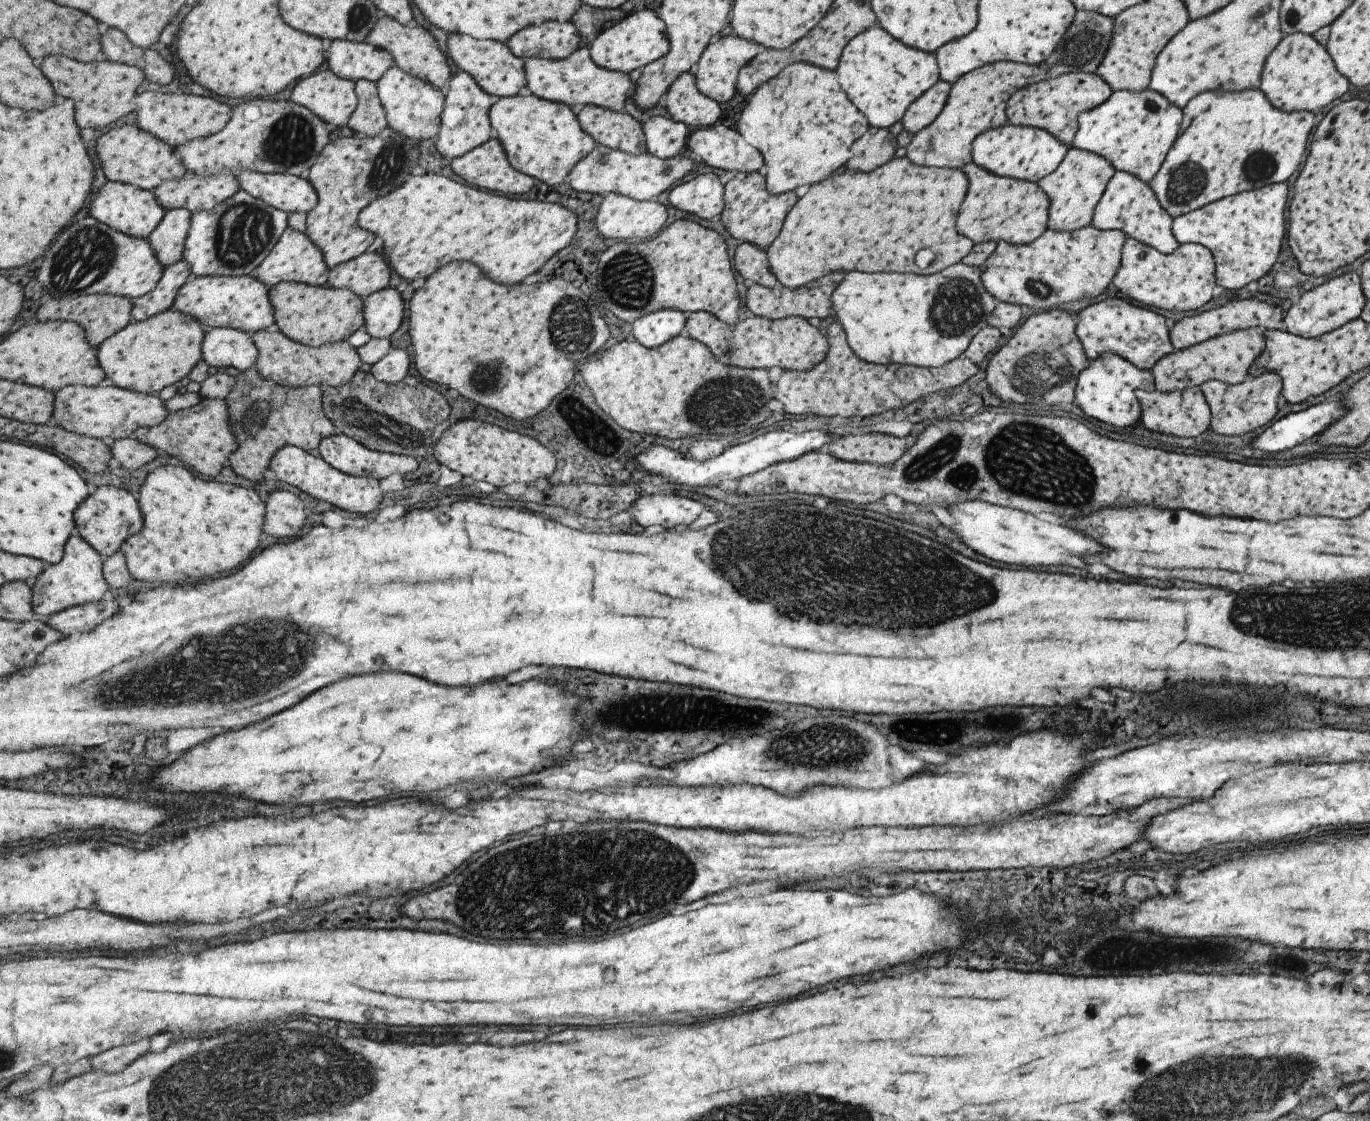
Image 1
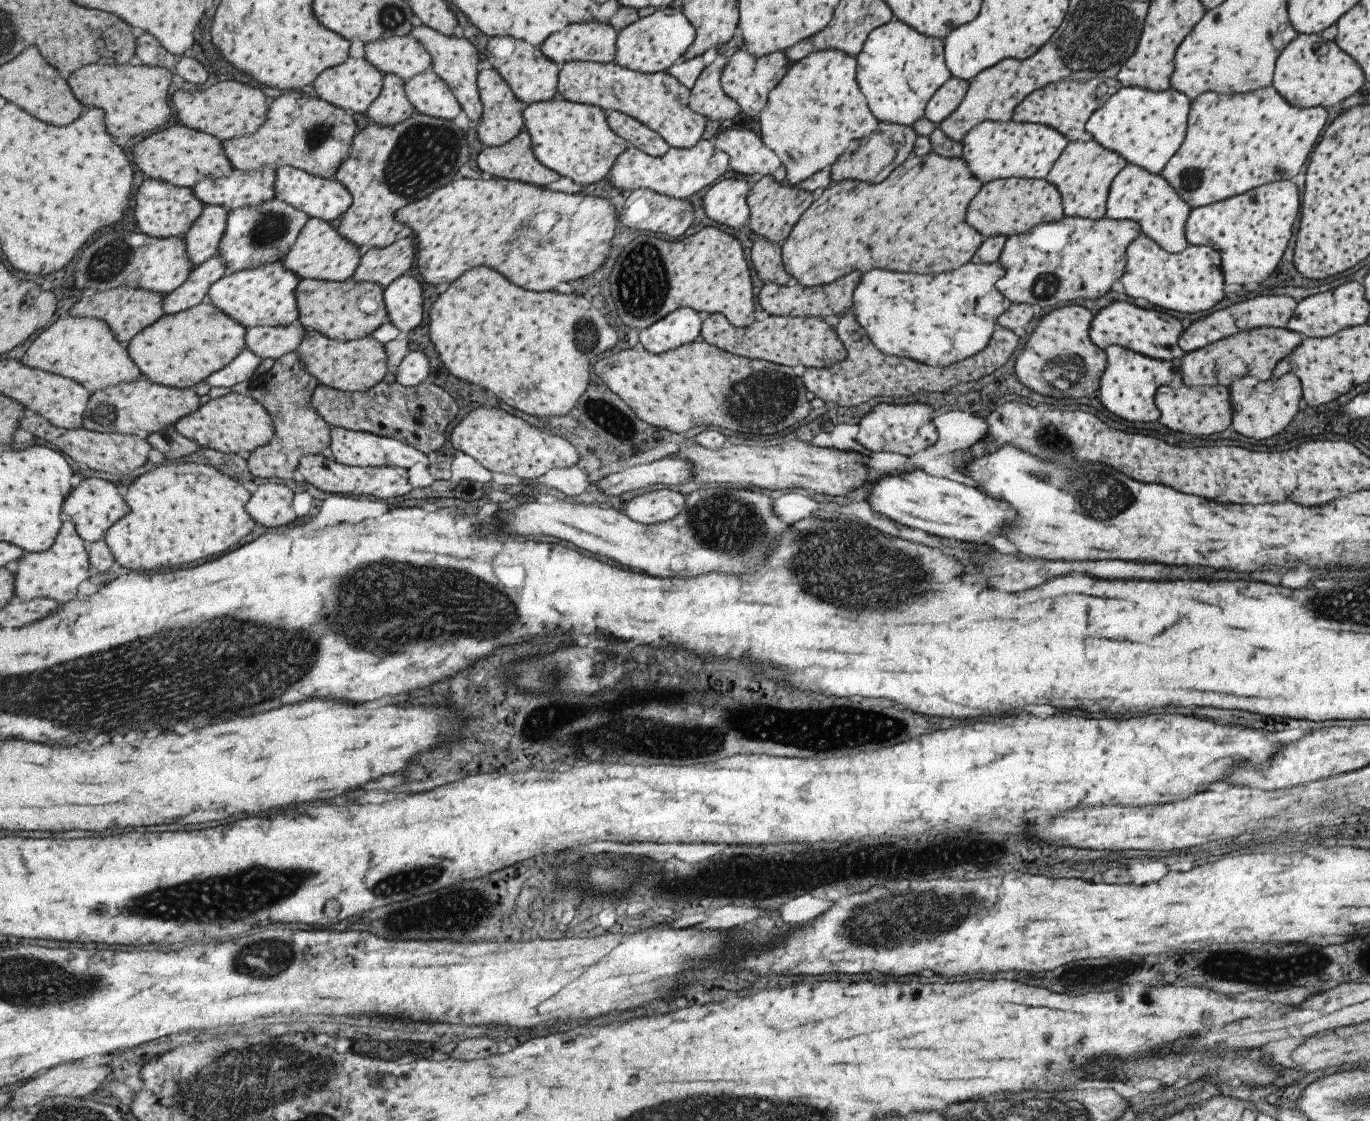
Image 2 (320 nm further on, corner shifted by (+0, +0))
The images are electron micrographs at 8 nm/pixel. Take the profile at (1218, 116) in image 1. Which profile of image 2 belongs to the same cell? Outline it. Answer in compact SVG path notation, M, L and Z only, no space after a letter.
M1271 85L1244 94L1202 93L1190 102L1183 142L1167 160L1160 176L1190 209L1225 200L1263 184L1288 180L1305 164L1325 120L1325 108L1295 108L1287 104Z

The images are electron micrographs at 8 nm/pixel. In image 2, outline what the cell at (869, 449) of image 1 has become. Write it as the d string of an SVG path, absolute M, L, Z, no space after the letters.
M877 404L857 423L855 442L861 444L867 452L873 454L887 452L907 456L907 458L925 451L937 440L937 432L931 424L933 408L927 404Z

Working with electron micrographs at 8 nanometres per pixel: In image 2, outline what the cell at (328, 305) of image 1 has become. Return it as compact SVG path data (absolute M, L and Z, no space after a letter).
M302 279L297 288L299 320L306 329L325 334L331 340L343 342L363 339L389 322L384 295L385 289L373 282Z

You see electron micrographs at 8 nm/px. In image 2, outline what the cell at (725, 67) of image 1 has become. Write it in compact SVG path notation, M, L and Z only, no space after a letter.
M741 48L727 58L725 67L721 70L721 76L719 76L719 84L725 96L735 100L740 112L751 118L757 117L761 108L765 107L769 90L774 88L777 82L785 76L789 65L783 52L773 52L766 56L752 56Z

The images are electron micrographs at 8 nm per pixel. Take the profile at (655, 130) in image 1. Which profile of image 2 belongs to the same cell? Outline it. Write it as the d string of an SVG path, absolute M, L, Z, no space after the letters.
M569 62L561 66L559 89L567 101L594 105L605 112L618 111L640 121L659 133L671 148L690 148L700 140L705 130L707 119L688 108L690 90L673 76L665 74L665 71L650 74L623 68L615 63Z

